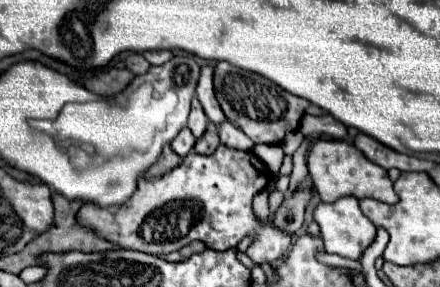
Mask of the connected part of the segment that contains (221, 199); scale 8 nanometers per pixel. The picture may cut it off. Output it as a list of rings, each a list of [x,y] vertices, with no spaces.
[[[220,145],[212,155],[188,153],[184,161],[170,173],[158,179],[138,179],[136,193],[122,205],[100,207],[84,203],[78,219],[90,225],[100,237],[124,247],[144,253],[172,253],[190,241],[202,241],[208,249],[234,249],[246,235],[256,235],[246,254],[258,264],[270,263],[284,257],[292,245],[292,235],[282,235],[276,227],[264,227],[252,213],[252,197],[264,191],[270,183],[266,165],[254,151],[236,151]]]

